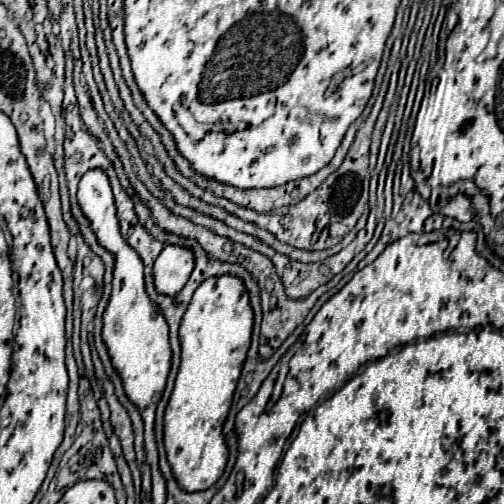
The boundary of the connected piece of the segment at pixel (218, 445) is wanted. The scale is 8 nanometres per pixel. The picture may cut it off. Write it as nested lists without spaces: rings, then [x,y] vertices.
[[[230,275],[206,279],[196,289],[182,317],[182,323],[180,323],[182,363],[180,363],[174,391],[170,395],[166,415],[164,415],[164,445],[166,445],[166,457],[172,467],[172,473],[180,483],[180,487],[186,489],[186,493],[208,489],[224,473],[228,449],[222,437],[222,425],[232,403],[232,393],[236,389],[236,381],[240,377],[240,371],[246,359],[246,351],[250,347],[252,321],[254,321],[254,315],[252,315],[248,291],[244,289],[244,283],[238,277],[230,277]]]

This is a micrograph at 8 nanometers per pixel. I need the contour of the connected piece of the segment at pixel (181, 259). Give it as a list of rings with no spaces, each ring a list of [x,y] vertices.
[[[166,245],[154,263],[154,285],[162,295],[178,295],[186,285],[190,273],[194,269],[192,251],[176,245]]]

